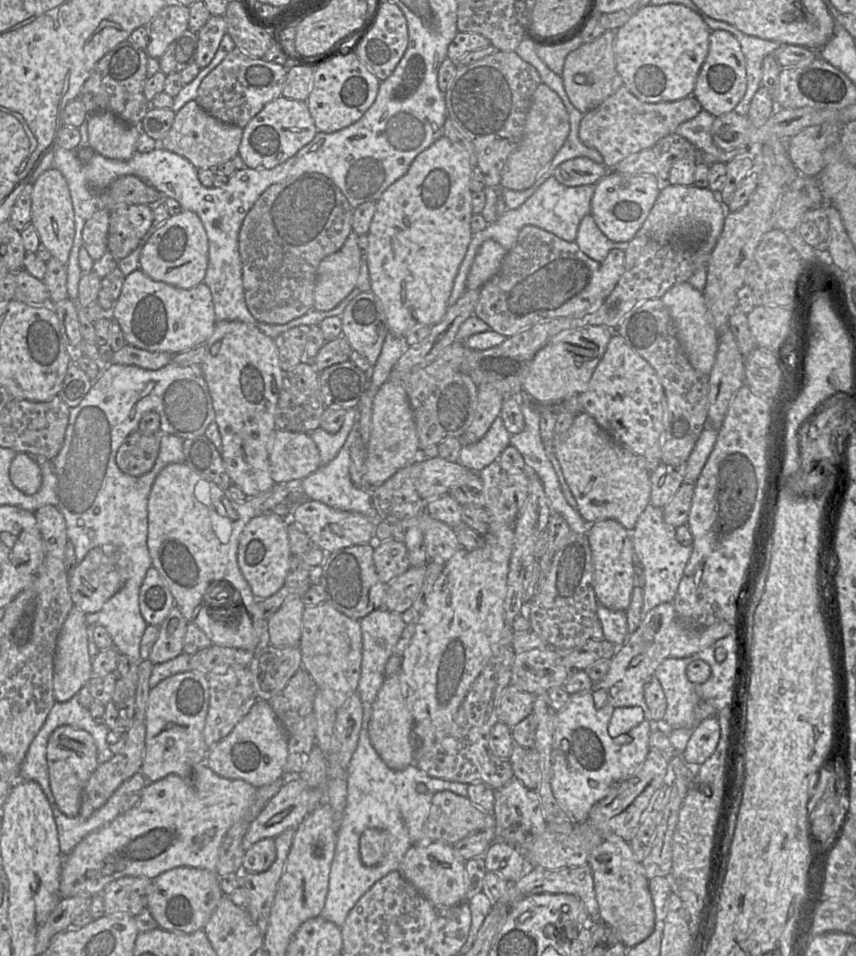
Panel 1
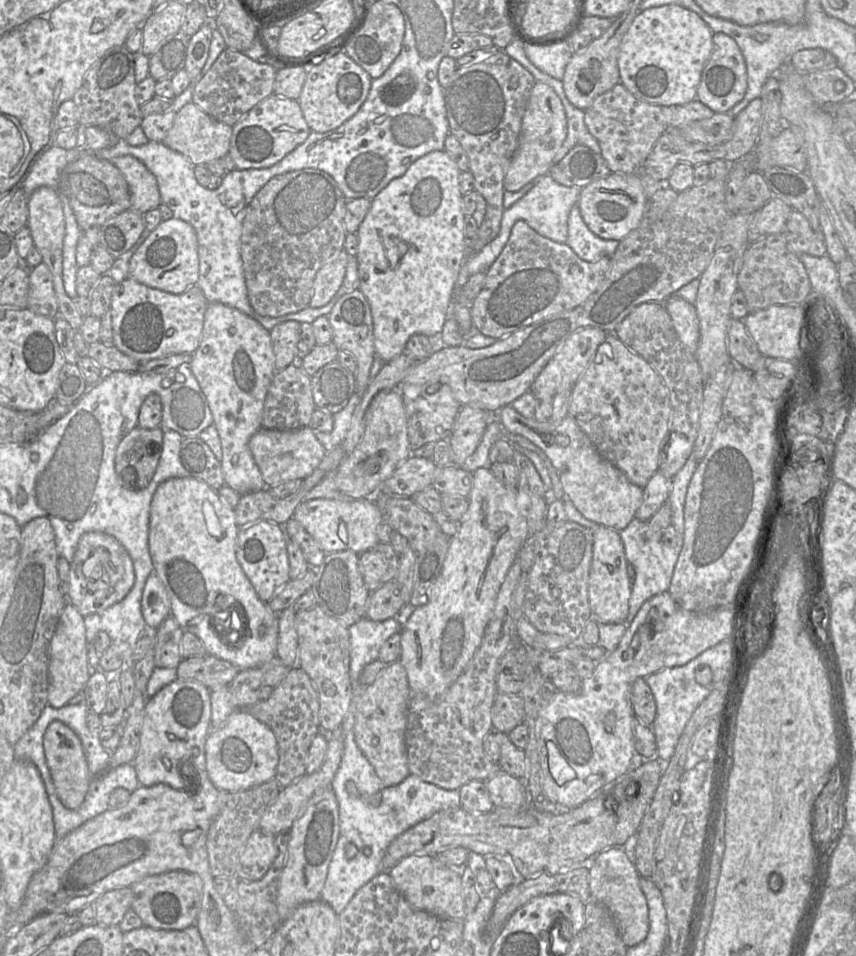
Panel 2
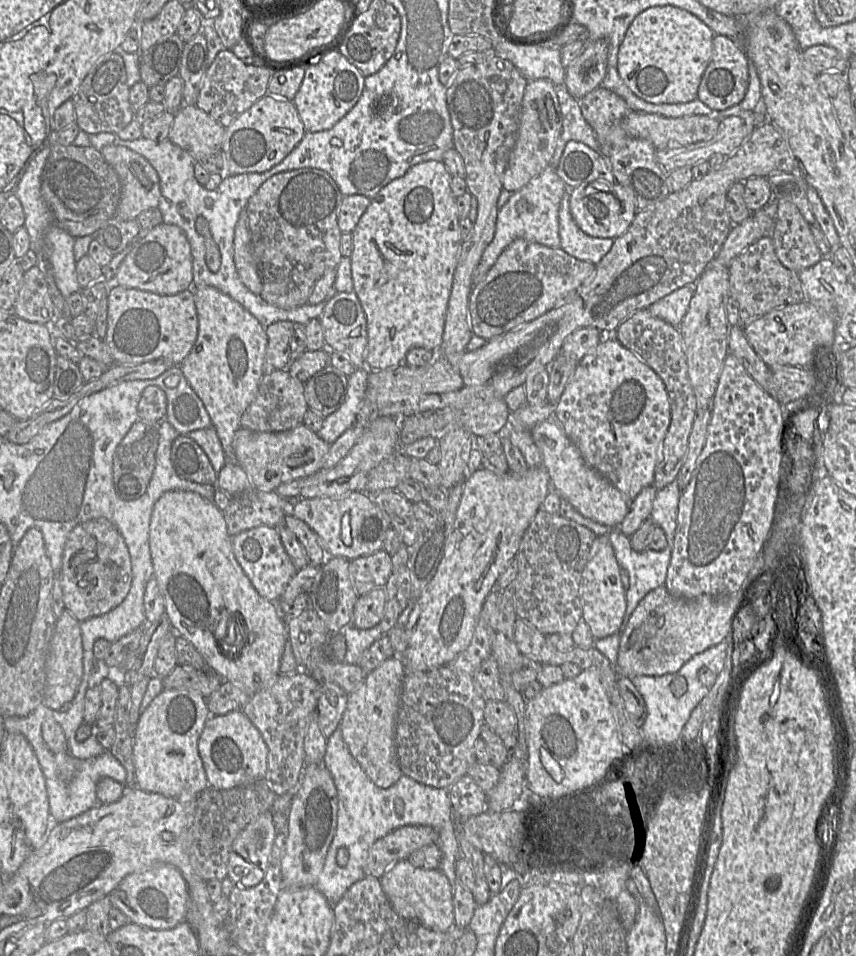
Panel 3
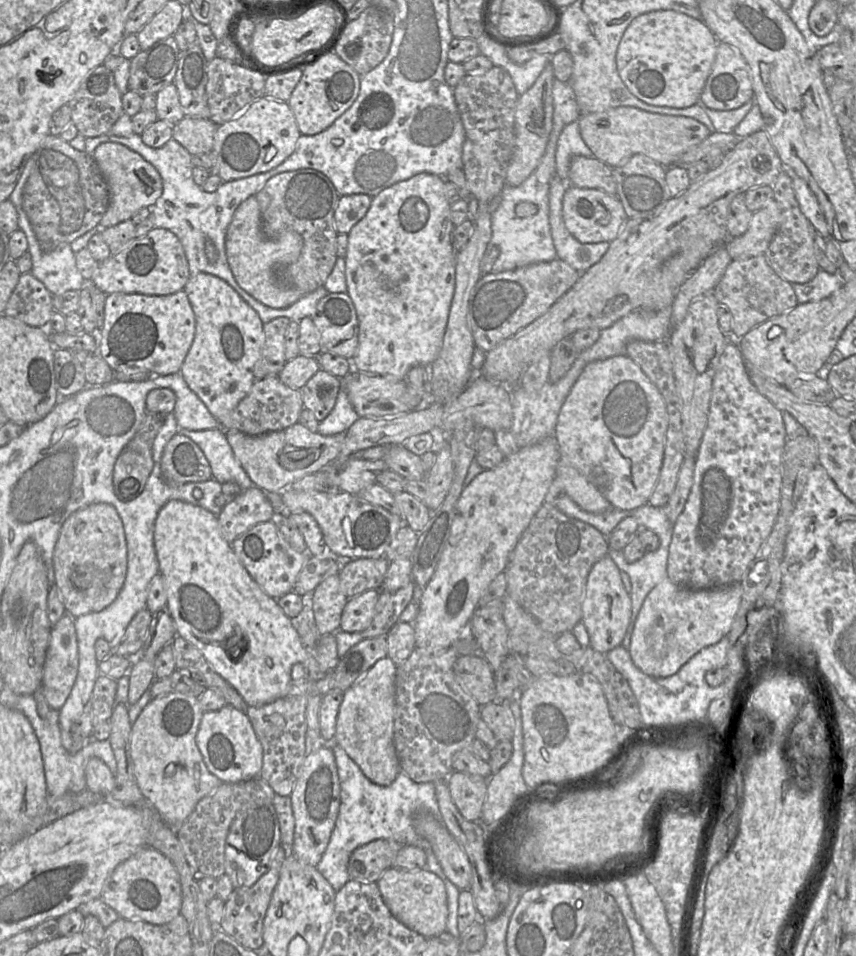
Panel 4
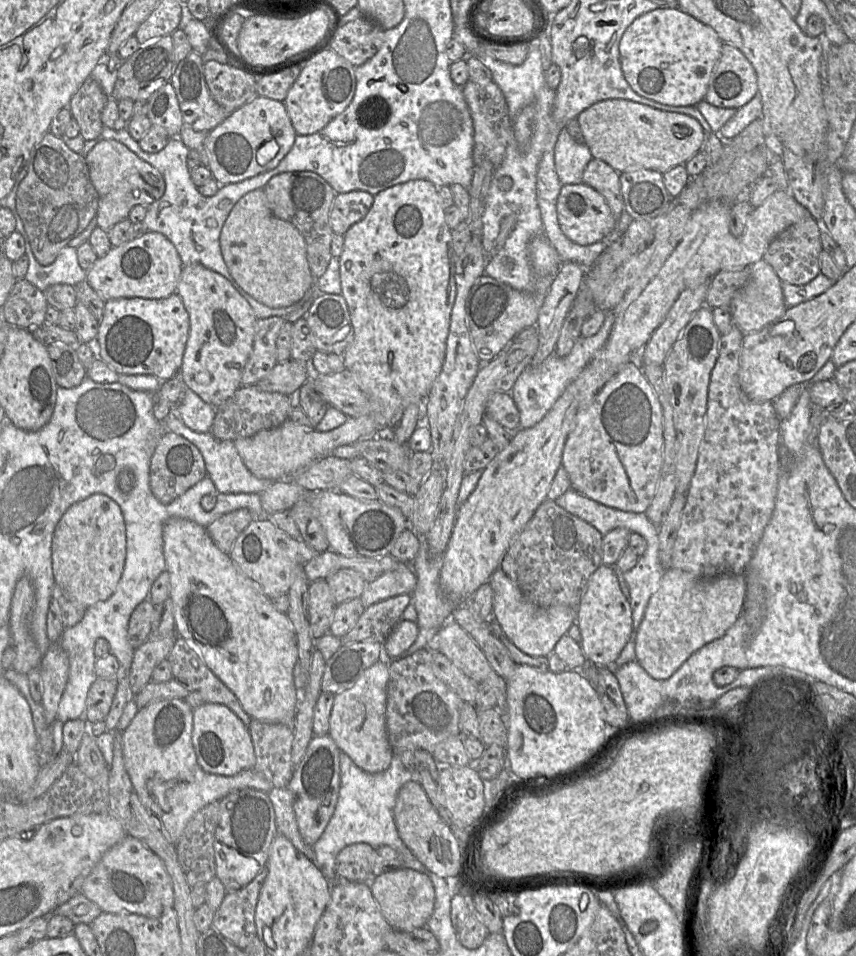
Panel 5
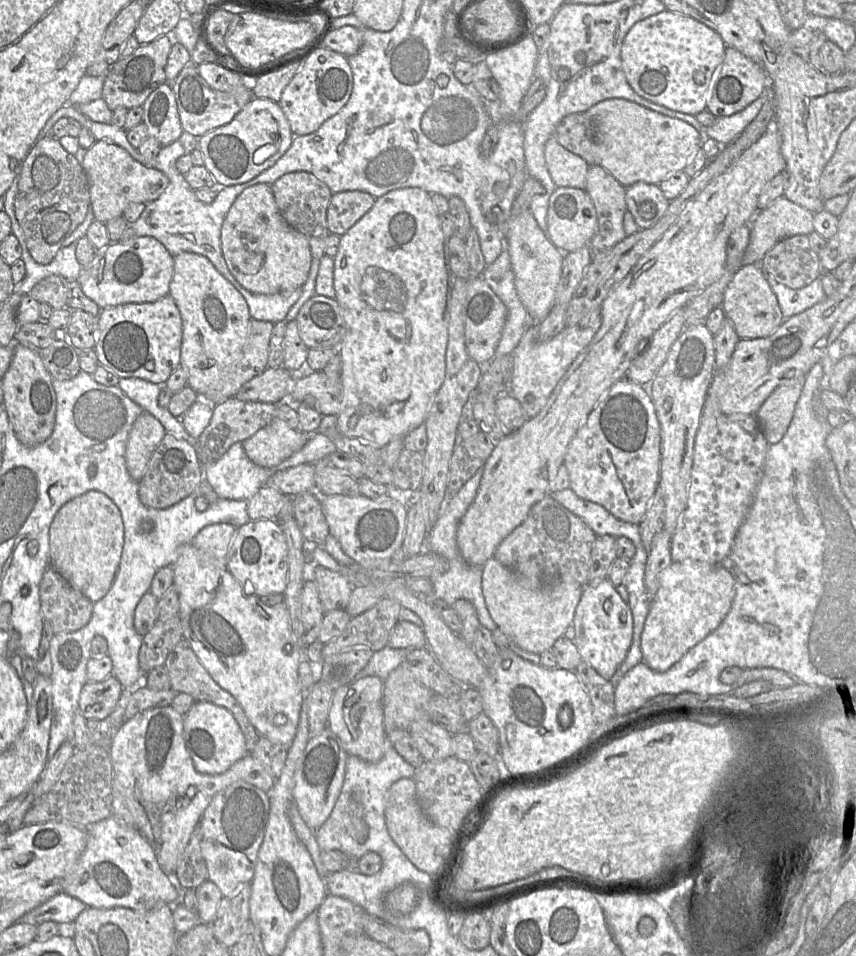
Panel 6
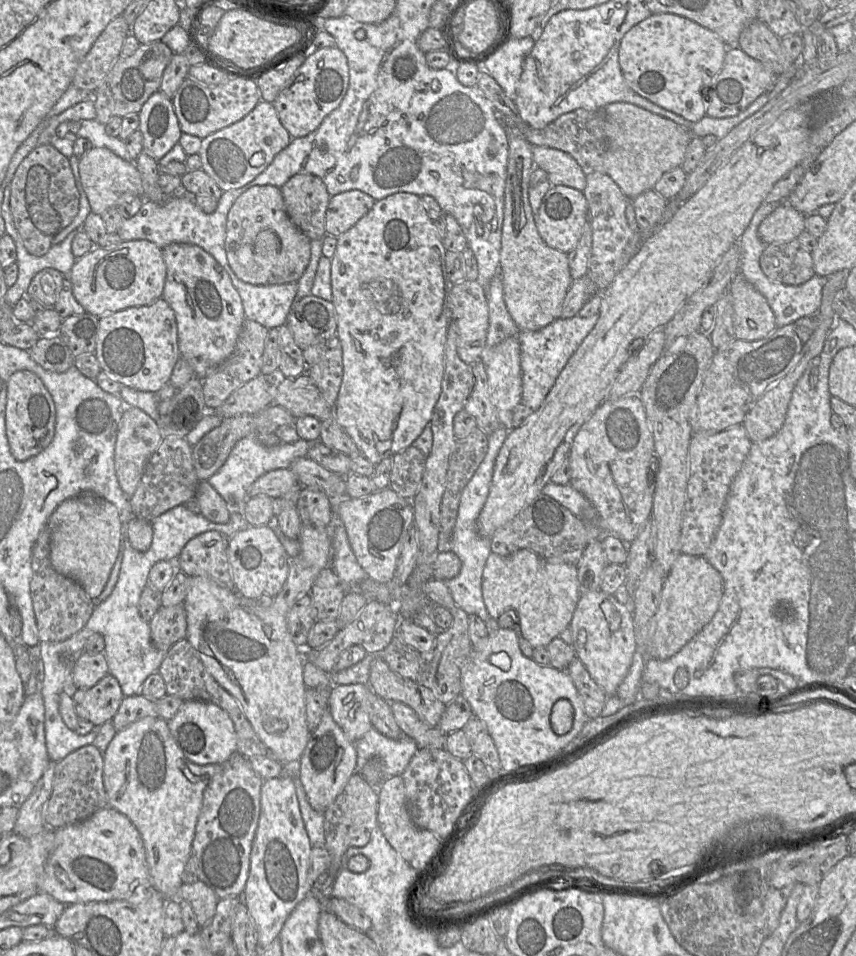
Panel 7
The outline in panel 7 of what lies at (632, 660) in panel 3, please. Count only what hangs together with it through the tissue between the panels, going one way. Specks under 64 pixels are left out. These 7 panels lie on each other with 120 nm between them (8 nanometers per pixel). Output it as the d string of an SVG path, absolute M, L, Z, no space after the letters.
M681 553L664 580L661 599L655 614L651 657L667 660L679 652L711 621L719 608L723 593L723 578L705 557Z

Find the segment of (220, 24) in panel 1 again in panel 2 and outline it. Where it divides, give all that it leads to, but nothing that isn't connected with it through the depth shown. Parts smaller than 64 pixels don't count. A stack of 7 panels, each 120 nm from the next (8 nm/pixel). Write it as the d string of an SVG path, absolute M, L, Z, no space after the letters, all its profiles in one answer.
M208 21L189 39L184 69L191 79L200 74L207 61L212 33L213 23Z

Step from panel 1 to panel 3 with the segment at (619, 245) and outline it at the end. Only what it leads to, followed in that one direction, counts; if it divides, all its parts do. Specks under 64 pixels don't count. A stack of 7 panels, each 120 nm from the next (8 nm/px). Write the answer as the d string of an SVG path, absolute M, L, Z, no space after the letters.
M567 191L559 208L560 248L582 261L597 264L611 249L613 239L598 238L584 233L575 223L569 207Z

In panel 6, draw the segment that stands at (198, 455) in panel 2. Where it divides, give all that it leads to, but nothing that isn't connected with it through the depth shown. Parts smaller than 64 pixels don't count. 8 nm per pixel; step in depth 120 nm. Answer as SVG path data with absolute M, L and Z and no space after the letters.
M165 433L152 454L143 478L139 481L139 499L147 507L167 509L194 494L203 479L203 466L194 444Z

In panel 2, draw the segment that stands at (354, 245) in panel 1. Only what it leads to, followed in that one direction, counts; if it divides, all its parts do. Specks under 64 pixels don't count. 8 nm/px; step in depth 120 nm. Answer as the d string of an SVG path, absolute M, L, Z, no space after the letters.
M342 250L318 270L309 307L321 308L330 302L343 283L347 262L348 254Z

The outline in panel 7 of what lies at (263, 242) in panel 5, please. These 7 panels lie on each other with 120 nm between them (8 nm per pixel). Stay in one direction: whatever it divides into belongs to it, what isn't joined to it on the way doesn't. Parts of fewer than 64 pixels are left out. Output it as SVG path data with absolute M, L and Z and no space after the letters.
M253 186L236 199L228 212L226 256L230 268L243 282L253 285L298 282L310 261L310 242L287 214L279 187Z

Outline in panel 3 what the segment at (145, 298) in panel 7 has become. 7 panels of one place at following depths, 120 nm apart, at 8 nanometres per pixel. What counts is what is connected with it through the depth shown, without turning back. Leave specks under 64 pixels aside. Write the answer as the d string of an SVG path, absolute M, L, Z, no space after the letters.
M166 223L153 228L125 257L111 285L140 289L158 295L176 295L192 288L192 253L183 230Z

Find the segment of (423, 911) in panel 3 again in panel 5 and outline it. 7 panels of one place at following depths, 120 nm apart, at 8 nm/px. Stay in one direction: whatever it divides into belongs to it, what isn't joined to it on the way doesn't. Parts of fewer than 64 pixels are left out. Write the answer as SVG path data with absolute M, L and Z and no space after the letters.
M396 868L374 877L369 885L382 916L391 928L412 931L426 926L435 903L434 886L426 874L410 868Z

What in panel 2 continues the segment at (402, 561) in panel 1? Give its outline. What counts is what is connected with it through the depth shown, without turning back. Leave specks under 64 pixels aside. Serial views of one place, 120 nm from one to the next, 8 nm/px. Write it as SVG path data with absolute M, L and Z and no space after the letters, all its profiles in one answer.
M378 543L359 555L358 568L370 592L395 579L399 566L399 556L390 543Z

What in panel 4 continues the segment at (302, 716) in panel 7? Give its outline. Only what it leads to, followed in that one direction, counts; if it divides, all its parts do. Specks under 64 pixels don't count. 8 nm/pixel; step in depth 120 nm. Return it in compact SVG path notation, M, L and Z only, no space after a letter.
M171 500L158 512L154 546L176 635L201 651L248 706L285 696L293 665L305 662L314 651L303 646L294 621L279 607L278 599L268 596L246 571L223 538L218 516L200 506Z

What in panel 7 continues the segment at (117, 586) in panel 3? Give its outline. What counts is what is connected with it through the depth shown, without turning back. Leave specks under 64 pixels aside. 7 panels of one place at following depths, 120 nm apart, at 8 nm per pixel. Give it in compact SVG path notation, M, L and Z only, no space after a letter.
M82 493L55 509L48 528L54 569L78 582L91 599L96 599L104 590L119 554L122 524L116 506L94 493Z

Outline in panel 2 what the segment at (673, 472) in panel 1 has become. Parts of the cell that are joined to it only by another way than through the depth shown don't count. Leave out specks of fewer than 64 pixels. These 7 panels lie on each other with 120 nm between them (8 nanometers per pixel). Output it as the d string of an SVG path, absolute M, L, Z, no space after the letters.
M657 471L643 488L643 502L635 513L641 521L648 521L668 500L672 488L672 479Z

